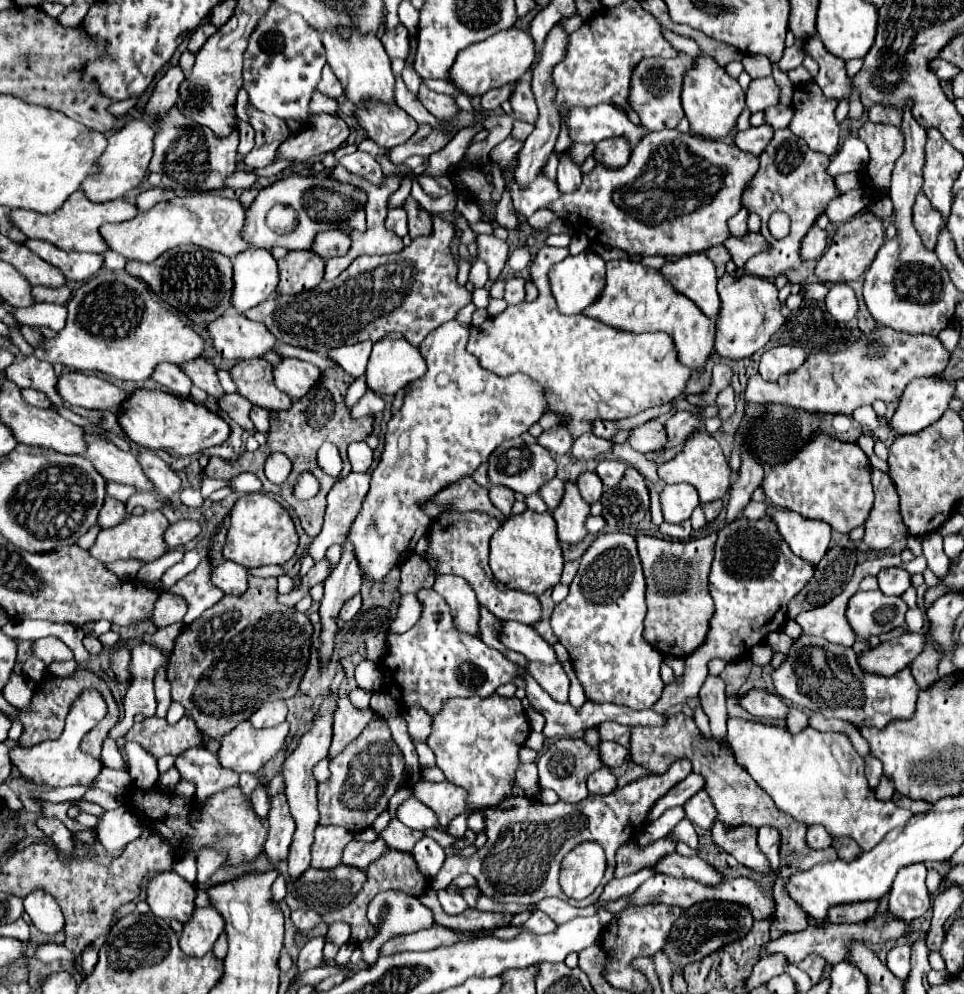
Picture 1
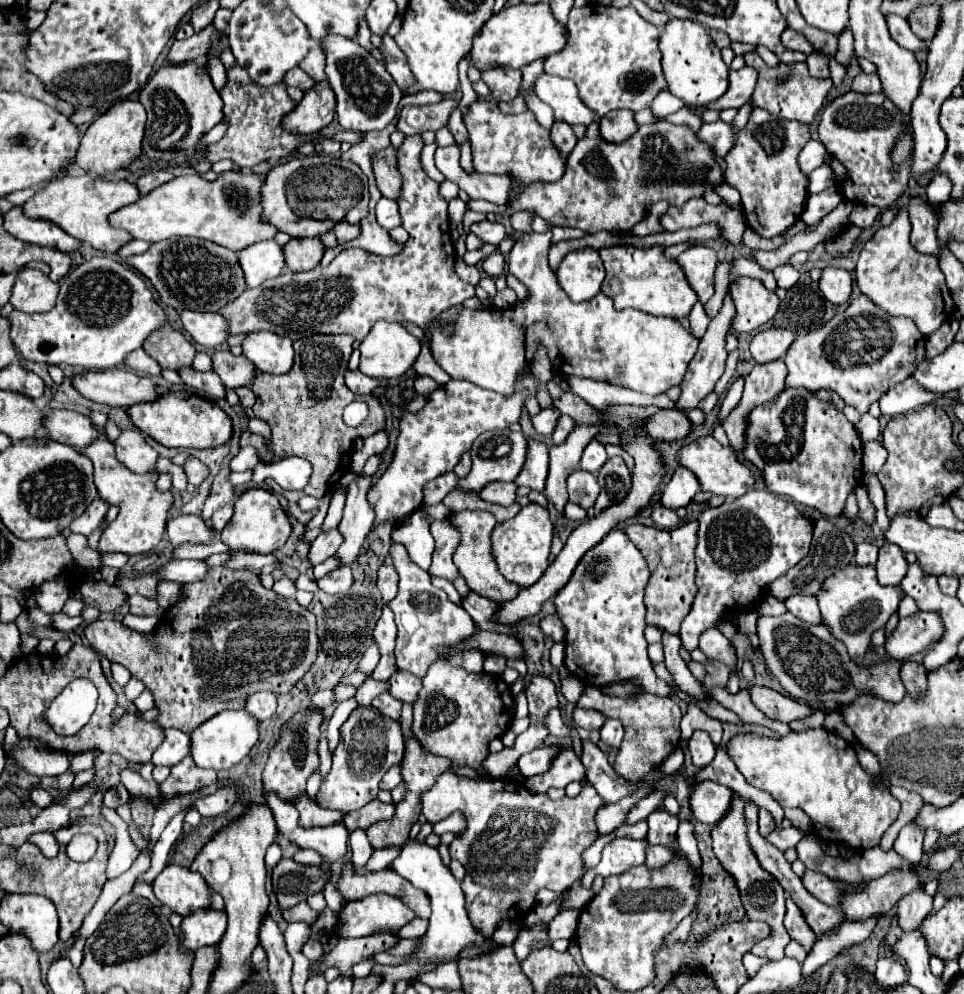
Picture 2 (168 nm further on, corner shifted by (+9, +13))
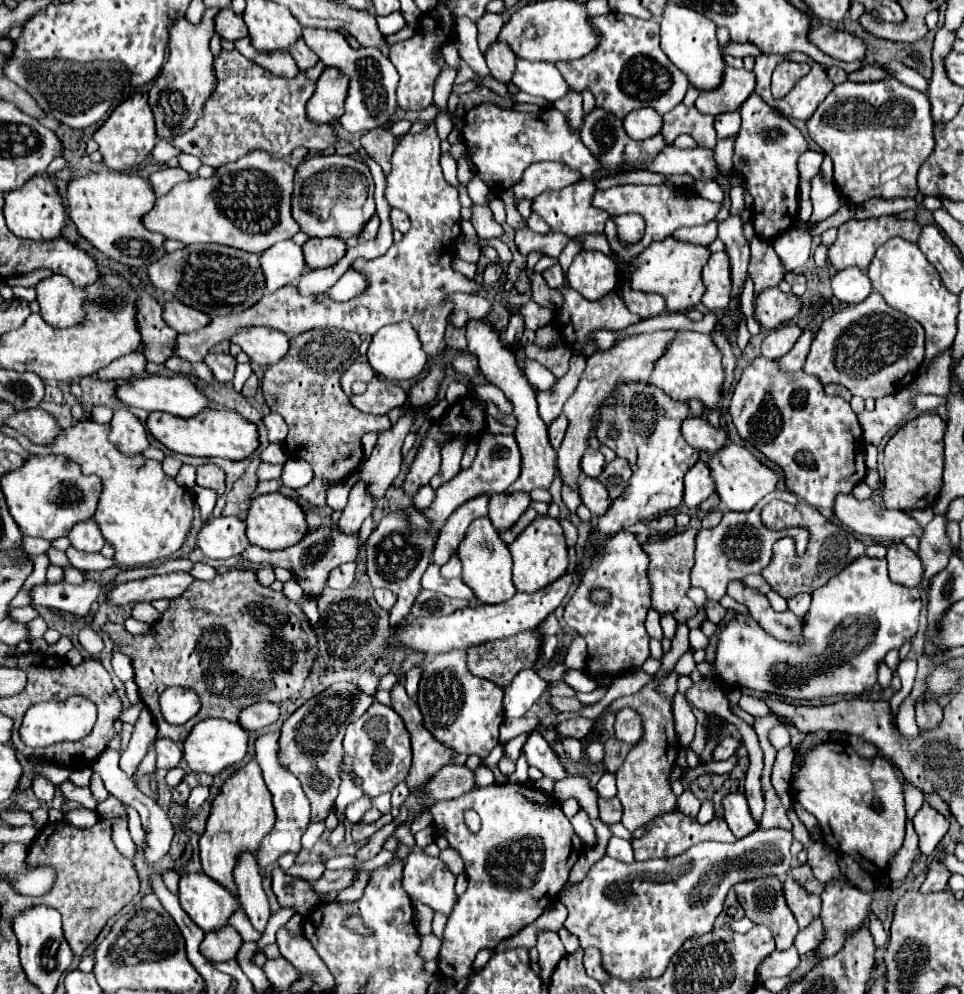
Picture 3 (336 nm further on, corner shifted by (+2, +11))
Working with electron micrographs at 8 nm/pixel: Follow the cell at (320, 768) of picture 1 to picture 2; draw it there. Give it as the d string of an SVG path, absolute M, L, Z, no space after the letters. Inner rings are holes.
M318 770L309 777L306 786L306 792L313 801L316 801L316 795L319 791L320 784L321 784L321 776L320 771Z

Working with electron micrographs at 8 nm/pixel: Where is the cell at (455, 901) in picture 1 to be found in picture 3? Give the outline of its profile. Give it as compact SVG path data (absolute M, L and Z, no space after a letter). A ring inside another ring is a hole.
M411 851L403 869L403 889L411 899L423 901L433 911L451 915L457 903L455 875L439 859L425 851Z

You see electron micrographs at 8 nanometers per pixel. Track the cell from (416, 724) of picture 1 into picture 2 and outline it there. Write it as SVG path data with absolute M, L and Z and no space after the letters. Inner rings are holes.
M400 669L390 677L390 695L398 701L408 701L414 703L420 691L420 681L412 673L402 673Z

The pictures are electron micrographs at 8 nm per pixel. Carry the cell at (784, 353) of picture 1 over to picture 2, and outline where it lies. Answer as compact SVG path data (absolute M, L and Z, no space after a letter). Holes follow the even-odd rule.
M766 329L752 337L750 353L756 363L768 363L784 357L792 341L794 333L790 329Z

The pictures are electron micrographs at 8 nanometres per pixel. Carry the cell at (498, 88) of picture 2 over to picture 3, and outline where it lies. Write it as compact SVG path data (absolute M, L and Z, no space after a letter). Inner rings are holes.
M495 41L491 45L491 49L487 51L485 59L487 59L491 75L497 81L509 85L511 77L513 77L513 71L515 71L515 55L513 55L513 51L509 51L509 47L505 47L505 43Z

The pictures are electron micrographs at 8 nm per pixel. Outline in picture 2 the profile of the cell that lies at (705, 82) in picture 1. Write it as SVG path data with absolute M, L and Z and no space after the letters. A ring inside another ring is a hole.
M670 19L664 25L660 37L660 53L662 53L662 69L668 81L668 89L672 95L682 99L688 107L704 107L718 97L722 97L728 89L728 65L720 57L720 49L710 41L706 27L696 21Z

